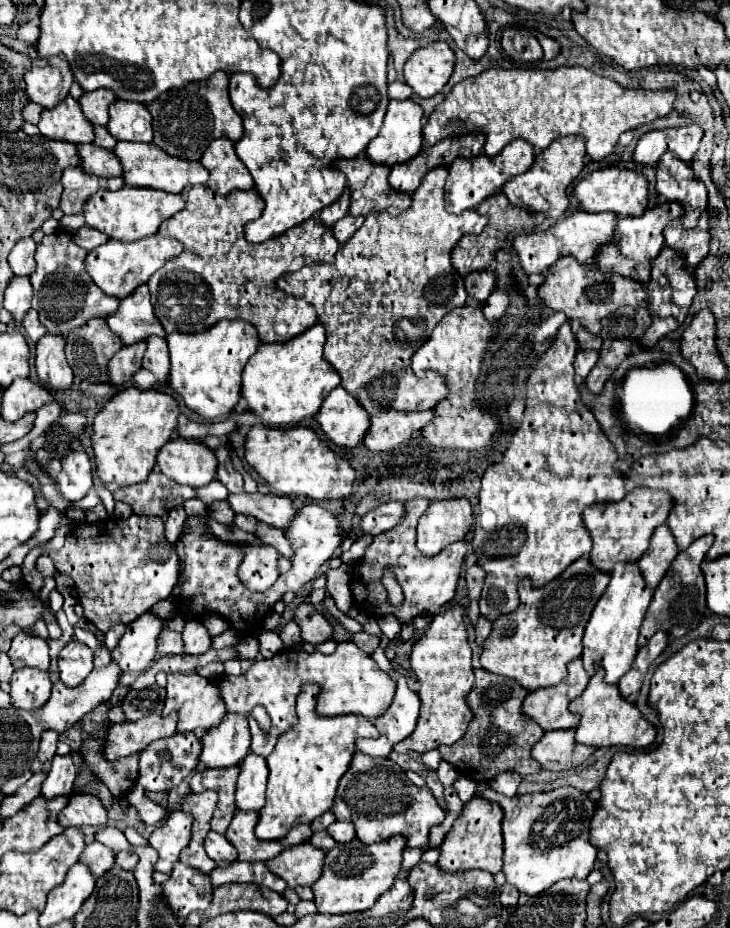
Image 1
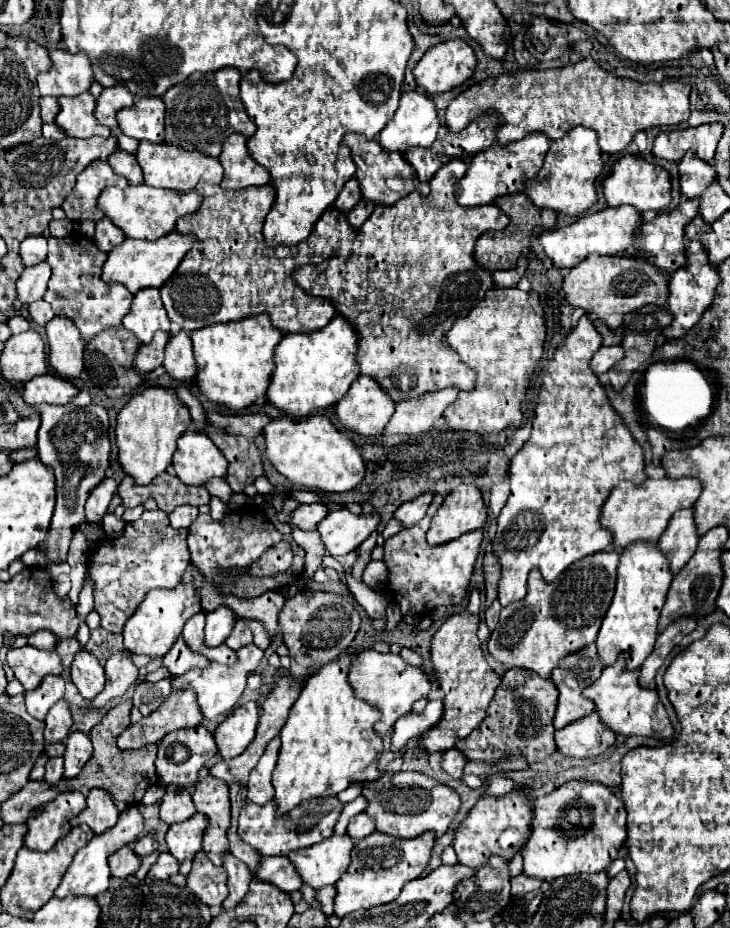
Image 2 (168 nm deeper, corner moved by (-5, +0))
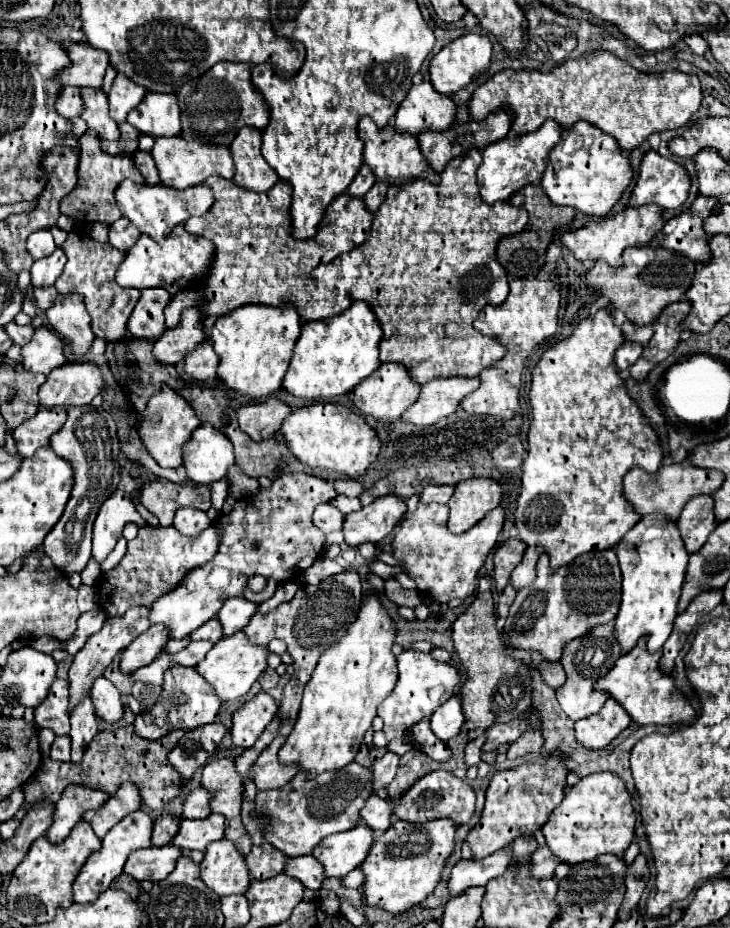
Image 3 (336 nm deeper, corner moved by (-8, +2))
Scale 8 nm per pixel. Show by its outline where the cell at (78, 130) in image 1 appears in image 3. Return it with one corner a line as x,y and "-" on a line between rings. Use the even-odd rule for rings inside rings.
81,88
81,94
85,100
85,110
81,118
89,124
89,128
105,140
119,140
119,126
109,116
107,94
101,88

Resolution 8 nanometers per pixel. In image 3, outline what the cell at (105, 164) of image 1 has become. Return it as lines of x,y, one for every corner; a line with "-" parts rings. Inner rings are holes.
137,150
137,152
133,154
133,158
135,158
137,168
139,168
141,174
145,176
147,184
159,184
159,182
161,182
159,170
157,170
157,166
155,166
155,160
153,160
151,152
141,152
141,150

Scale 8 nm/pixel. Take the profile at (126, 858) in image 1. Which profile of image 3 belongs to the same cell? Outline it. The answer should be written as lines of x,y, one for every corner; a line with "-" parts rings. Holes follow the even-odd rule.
163,812
161,816
157,816
155,832
153,832
153,844
155,846
169,844
173,840
173,836
177,834
181,820
183,820
181,816
175,816
175,814
169,814
169,812

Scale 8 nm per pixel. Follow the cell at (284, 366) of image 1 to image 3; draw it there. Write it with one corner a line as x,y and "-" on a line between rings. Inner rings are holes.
355,300
339,316
305,322
295,344
293,360
285,374
283,388
289,394
305,400
331,400
339,394
351,392
361,380
365,380
381,366
381,340
383,330
377,322
377,316
373,308
363,300

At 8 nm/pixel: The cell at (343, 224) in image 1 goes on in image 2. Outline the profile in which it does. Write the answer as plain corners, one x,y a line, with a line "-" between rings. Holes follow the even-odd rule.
358,202
358,206
346,214
350,226
354,230
360,230
360,226
366,222
366,218
372,214
372,210
374,210
374,206
370,202

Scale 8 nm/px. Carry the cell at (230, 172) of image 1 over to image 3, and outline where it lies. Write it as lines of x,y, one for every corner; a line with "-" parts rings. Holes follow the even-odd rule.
251,126
241,128
231,144
231,152
237,170
233,178
235,184
247,190
265,192
279,182
275,170
261,156
261,130

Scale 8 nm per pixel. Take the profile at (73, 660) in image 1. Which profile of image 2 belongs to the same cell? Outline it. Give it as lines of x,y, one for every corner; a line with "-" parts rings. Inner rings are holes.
82,648
70,666
70,678
76,684
78,692
86,700
92,700
104,686
104,668
92,652

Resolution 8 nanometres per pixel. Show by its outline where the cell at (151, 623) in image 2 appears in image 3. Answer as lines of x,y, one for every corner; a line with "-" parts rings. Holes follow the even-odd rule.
285,472
273,480
269,490
259,488
257,494
237,500
237,506
215,522
219,532
223,532
217,556
211,560
211,564
189,572
187,580
183,580
179,588
155,600
149,614
151,624
171,628
171,638
185,638
211,620
227,598
243,596
257,604
269,600
281,582
303,574
323,554
325,534
313,526
311,514
317,504
337,498
337,494
339,492
335,490
333,482
319,476
-
251,576
263,576
267,586
261,592
249,590
247,582

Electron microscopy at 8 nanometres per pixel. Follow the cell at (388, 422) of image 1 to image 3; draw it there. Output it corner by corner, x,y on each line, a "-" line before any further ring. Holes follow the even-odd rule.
435,378
427,384
423,384
419,400
407,408
407,412
401,416
405,422
419,424
419,426
431,426
439,422
441,418
453,414
461,400
479,388
479,378

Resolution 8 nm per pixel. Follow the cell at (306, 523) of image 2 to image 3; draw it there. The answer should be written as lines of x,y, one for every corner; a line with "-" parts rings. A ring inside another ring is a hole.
319,504
319,508
315,508
315,512
313,512
313,524
323,532
341,530
343,528
343,520
345,520
345,514
341,514
331,504

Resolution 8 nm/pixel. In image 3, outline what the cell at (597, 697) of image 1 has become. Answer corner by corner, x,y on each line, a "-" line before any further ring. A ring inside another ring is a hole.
639,640
639,644
623,654
611,672
595,684
595,688
603,688
611,694
611,698
619,700
619,704
629,712
633,722
637,724
675,724
675,722
691,722
695,718
693,706
685,700
681,690
675,686
675,680
669,674
663,674
659,670
659,658
663,654
655,652
649,654
645,640

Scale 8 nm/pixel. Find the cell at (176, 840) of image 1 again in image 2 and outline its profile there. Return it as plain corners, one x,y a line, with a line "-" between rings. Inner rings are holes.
196,812
192,818
172,824
166,832
168,852
182,864
186,858
194,858
202,846
202,834
206,830
204,814

